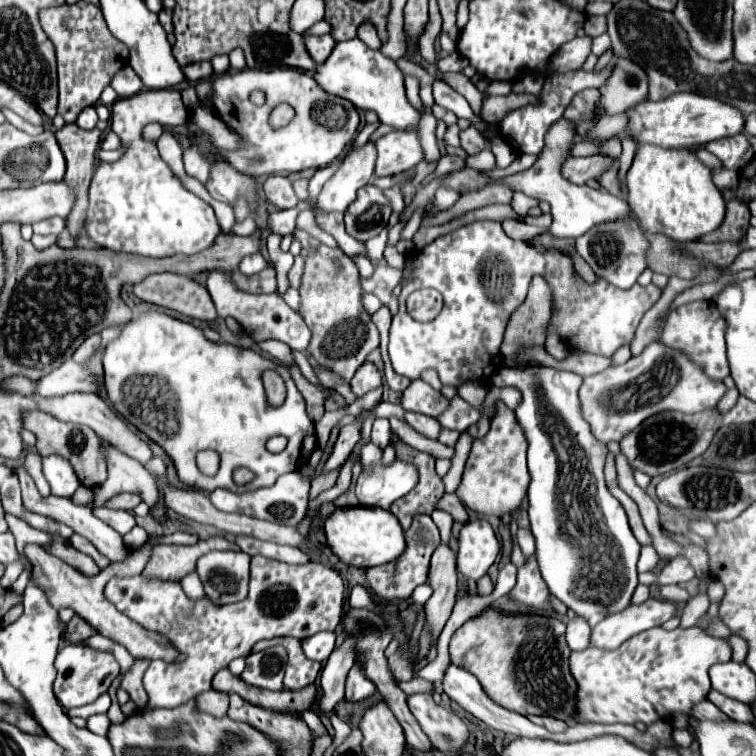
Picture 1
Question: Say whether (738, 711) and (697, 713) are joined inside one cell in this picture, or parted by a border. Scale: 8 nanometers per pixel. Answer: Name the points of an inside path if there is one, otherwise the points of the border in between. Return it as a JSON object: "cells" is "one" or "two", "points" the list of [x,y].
{"cells":"two","points":[[708,698],[714,705],[716,705],[716,707],[719,707],[722,710],[722,713],[725,713],[727,715],[728,719]]}

